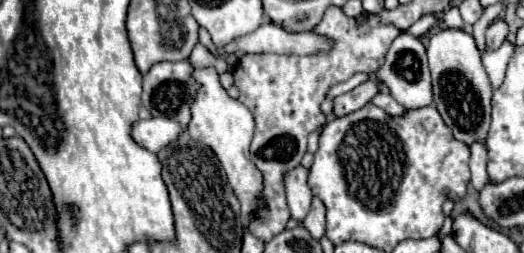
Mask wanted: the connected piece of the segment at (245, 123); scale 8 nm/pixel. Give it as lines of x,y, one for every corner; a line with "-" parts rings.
214,68
194,70
194,76
202,86
192,104
192,120
188,124
188,132
194,140
208,144
214,150
214,154
218,156
222,168
226,170
228,182
236,194
236,198
240,200
242,218
244,218
244,222
248,222
248,218
252,218
252,210
256,210
256,206
260,206
260,190
264,190
264,178
260,178
260,170
256,170
256,164
250,160
254,118
244,104
240,104
238,100
234,100
226,94
226,90
218,82
218,74

